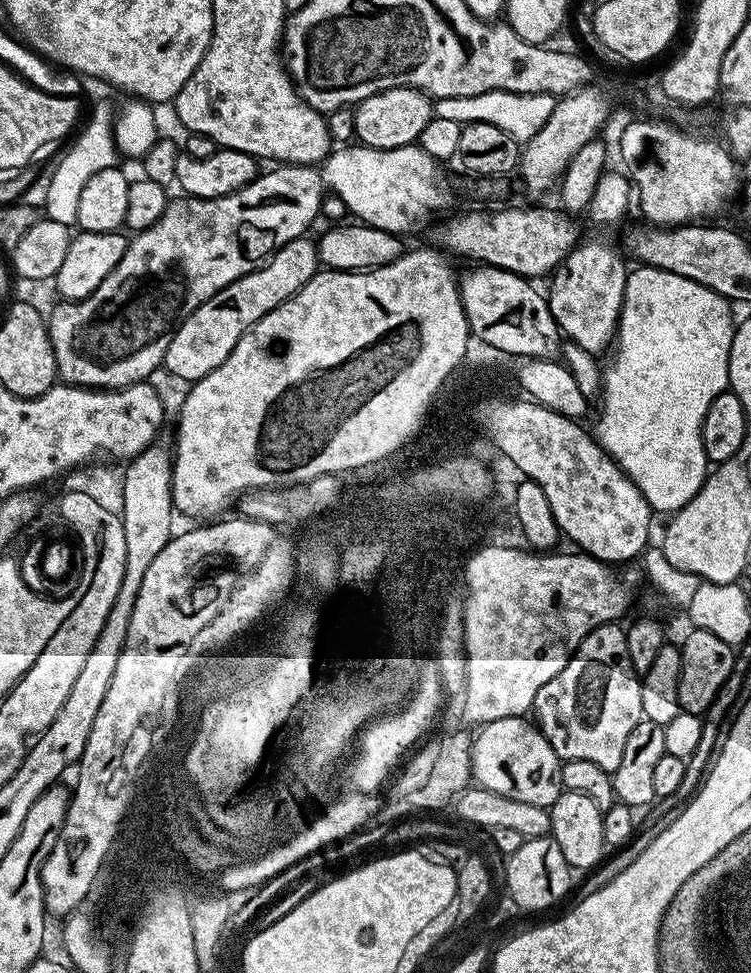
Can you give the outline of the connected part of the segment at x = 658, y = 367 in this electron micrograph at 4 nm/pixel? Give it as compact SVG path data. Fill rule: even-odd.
M636 266L628 273L624 301L620 311L620 326L616 330L614 349L616 357L612 365L606 368L606 375L602 380L602 397L604 396L604 409L596 420L594 435L601 448L616 461L622 471L638 486L638 490L646 498L653 513L668 512L675 514L679 508L685 508L694 498L694 494L700 492L700 487L710 471L708 455L704 453L702 446L702 422L706 418L706 410L710 410L710 402L718 398L728 387L728 359L730 358L730 346L732 345L732 334L734 331L734 319L732 320L733 305L724 296L718 295L714 290L694 282L690 278L682 278L682 274L670 274L666 270L649 268L647 266Z

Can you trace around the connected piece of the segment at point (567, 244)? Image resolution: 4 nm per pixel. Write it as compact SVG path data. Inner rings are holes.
M504 208L496 213L464 212L461 216L451 216L444 218L449 220L442 221L432 232L431 243L437 249L453 257L465 256L484 266L505 268L507 272L516 272L525 278L555 273L578 243L576 224L572 221L575 219L560 210Z

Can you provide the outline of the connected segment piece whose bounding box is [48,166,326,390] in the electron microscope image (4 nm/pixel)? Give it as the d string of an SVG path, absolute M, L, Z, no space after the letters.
M276 166L273 168L276 168L273 172L261 171L259 176L244 188L239 188L237 192L231 192L229 196L219 196L217 200L200 200L196 196L187 194L181 195L181 200L169 199L162 216L148 229L135 233L131 237L126 254L122 254L118 266L114 266L114 270L110 270L110 274L106 274L106 278L102 278L102 286L98 286L98 290L94 290L94 294L81 300L60 302L60 305L53 310L52 316L50 312L48 333L56 355L56 370L63 383L76 384L80 388L115 390L147 381L152 373L163 365L166 350L170 350L170 342L176 331L182 326L182 322L186 322L186 318L190 318L190 314L194 314L194 310L198 310L198 306L202 306L202 302L206 302L214 294L218 294L218 290L230 286L230 282L258 270L277 250L286 246L286 242L297 240L299 236L303 236L309 231L307 228L320 216L320 202L326 195L324 180L320 177L319 172L321 169L316 166Z

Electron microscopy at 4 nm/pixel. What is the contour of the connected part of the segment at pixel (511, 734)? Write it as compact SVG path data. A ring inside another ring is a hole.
M498 718L498 722L485 724L477 732L480 733L475 733L472 742L472 775L479 787L494 790L494 794L506 794L506 798L518 798L518 802L534 802L543 808L559 798L562 761L531 719Z

